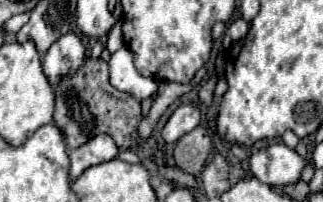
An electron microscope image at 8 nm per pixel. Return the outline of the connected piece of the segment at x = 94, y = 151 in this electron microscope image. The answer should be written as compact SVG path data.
M101 134L101 136L95 136L93 140L89 140L87 144L75 148L69 152L69 158L71 158L71 182L75 182L83 170L95 166L95 164L101 164L101 162L107 162L107 160L113 160L119 156L119 148L115 146L113 138L107 136L107 134Z

